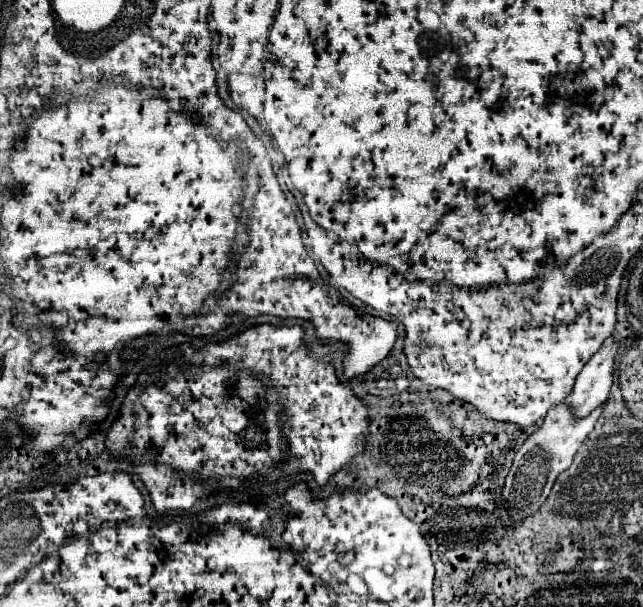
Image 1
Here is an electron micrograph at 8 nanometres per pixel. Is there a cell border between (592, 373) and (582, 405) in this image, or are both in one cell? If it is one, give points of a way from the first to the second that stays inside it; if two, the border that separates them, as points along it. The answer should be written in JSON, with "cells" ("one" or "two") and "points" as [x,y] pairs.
{"cells":"one","points":[[597,387],[585,406]]}

